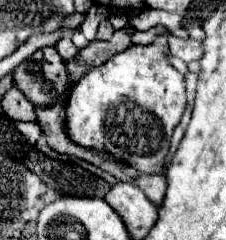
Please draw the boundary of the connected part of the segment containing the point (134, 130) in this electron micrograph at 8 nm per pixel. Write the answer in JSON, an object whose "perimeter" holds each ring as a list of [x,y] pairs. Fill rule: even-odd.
{"perimeter":[[[157,36],[149,46],[129,46],[127,50],[115,54],[105,64],[91,68],[81,76],[81,80],[71,88],[71,96],[67,100],[65,112],[65,128],[69,138],[85,148],[103,150],[117,160],[141,170],[145,174],[163,172],[163,160],[169,152],[169,142],[175,126],[181,120],[181,114],[187,104],[185,96],[185,76],[179,74],[167,60],[165,52],[169,52],[167,38]]]}

